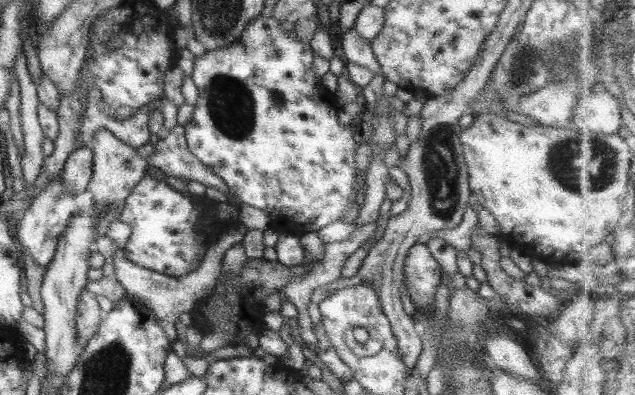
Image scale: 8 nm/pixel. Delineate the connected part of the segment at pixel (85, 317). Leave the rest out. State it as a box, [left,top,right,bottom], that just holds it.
[75,286,103,345]

